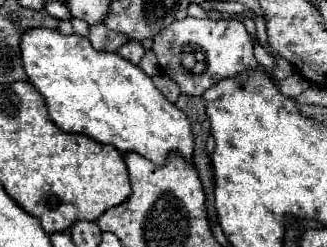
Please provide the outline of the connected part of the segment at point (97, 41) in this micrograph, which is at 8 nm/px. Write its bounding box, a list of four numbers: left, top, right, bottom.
[88,23,130,51]

